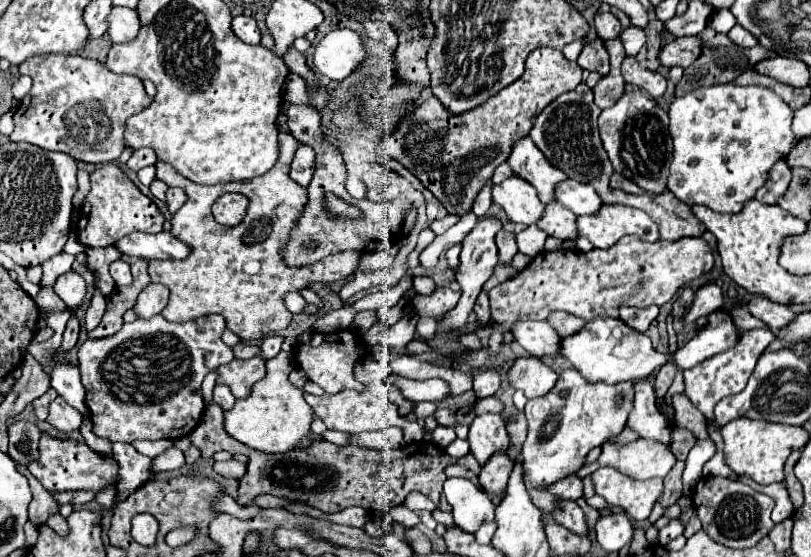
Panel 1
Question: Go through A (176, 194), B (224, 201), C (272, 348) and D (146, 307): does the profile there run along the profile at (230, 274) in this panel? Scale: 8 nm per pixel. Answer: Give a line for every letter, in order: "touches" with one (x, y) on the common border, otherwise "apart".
A: touches (183, 191)
B: touches (240, 221)
C: touches (268, 334)
D: touches (168, 295)

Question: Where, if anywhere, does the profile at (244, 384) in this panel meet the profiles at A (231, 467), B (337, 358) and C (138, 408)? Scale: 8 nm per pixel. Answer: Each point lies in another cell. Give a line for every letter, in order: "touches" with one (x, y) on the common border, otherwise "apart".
A: apart
B: apart
C: touches (224, 363)

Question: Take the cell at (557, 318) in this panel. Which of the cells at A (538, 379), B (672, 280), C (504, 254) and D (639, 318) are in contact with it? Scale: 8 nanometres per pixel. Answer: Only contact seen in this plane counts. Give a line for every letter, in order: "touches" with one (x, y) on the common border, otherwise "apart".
A: apart
B: touches (564, 311)
C: apart
D: apart

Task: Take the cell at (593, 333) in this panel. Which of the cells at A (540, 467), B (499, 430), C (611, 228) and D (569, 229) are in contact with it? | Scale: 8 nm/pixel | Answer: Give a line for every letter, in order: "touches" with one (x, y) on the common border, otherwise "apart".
A: touches (600, 381)
B: apart
C: apart
D: apart

